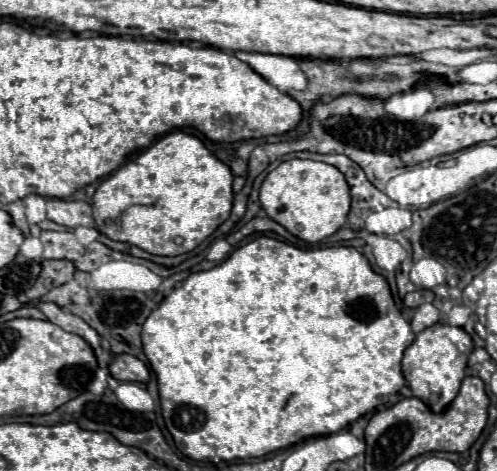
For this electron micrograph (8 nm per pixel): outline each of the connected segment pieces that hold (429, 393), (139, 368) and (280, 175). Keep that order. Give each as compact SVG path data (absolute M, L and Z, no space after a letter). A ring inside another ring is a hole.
M435 323L423 329L415 341L405 349L403 375L415 397L425 401L435 413L443 411L459 393L461 381L467 375L467 359L473 351L471 337L461 329L447 323Z
M127 353L113 357L113 361L109 363L109 373L117 381L147 383L147 379L149 379L149 369L145 367L145 363L139 361L137 357L133 357L133 355L127 355Z
M287 159L275 167L263 181L259 199L265 213L281 223L295 237L317 243L343 227L347 221L351 193L343 173L321 161L311 159Z

